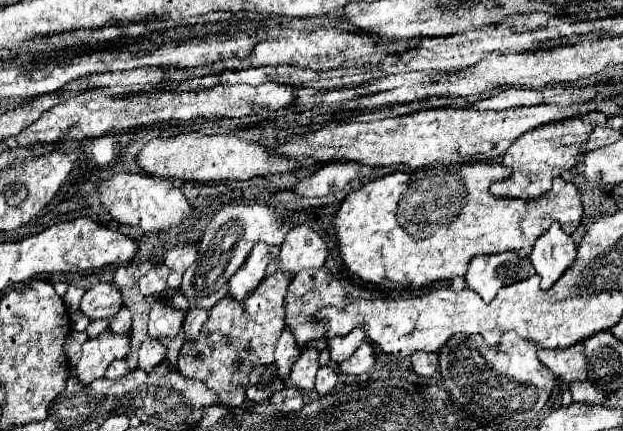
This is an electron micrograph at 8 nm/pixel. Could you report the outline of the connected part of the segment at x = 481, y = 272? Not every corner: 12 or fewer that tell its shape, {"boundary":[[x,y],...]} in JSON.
{"boundary":[[512,251],[474,257],[466,283],[484,301],[530,277],[530,259]]}

